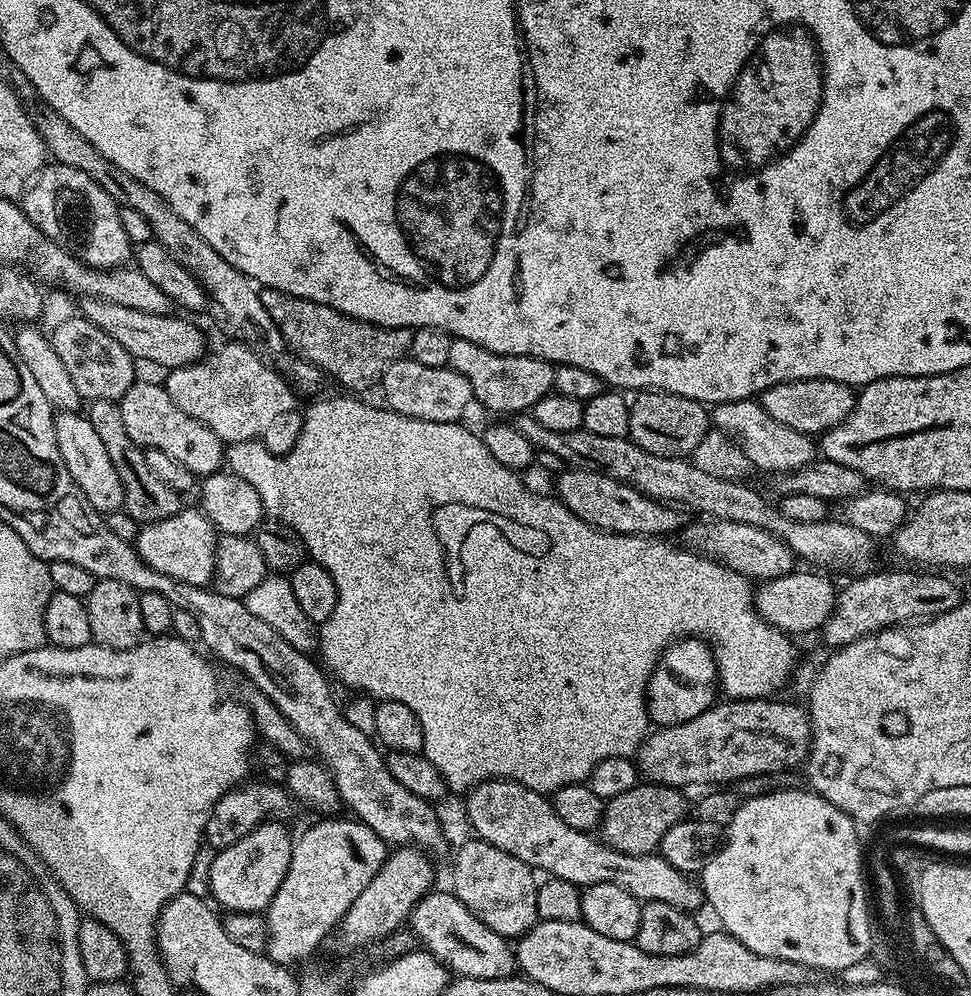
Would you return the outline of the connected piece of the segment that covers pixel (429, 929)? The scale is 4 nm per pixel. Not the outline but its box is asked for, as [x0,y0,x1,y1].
[410,892,518,980]

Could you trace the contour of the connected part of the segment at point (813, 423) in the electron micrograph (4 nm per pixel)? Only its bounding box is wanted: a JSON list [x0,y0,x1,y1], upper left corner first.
[758,380,857,434]

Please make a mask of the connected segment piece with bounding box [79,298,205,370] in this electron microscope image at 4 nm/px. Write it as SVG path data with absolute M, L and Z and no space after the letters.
M84 298L79 303L79 311L84 319L94 322L98 330L106 330L106 334L110 334L114 342L118 342L118 346L126 349L137 362L145 360L148 364L157 364L163 370L171 370L195 364L205 355L203 334L190 321L183 320L188 319L183 315L146 314L142 310L118 306L118 302L106 302L99 298Z

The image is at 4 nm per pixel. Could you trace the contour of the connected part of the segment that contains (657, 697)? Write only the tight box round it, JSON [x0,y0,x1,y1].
[648,638,718,726]

